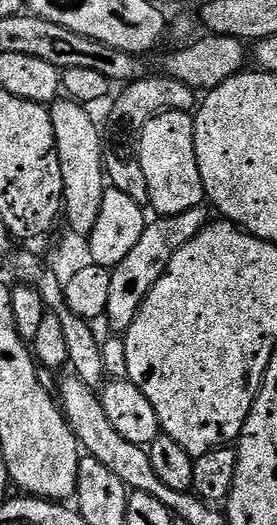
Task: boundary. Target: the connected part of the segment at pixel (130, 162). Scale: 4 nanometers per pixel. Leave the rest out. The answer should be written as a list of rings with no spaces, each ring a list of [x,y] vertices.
[[[148,74],[138,80],[130,81],[124,88],[127,89],[119,97],[117,97],[118,95],[114,97],[114,100],[116,99],[115,105],[112,106],[111,113],[107,116],[107,128],[105,124],[105,131],[102,133],[103,167],[110,187],[121,190],[121,194],[129,194],[129,198],[133,198],[133,202],[146,205],[149,201],[149,185],[145,182],[145,170],[141,170],[137,136],[134,131],[131,133],[127,128],[141,130],[159,112],[191,112],[197,104],[197,93],[194,88],[185,86],[185,82],[177,82],[177,78],[169,78],[158,74]]]

